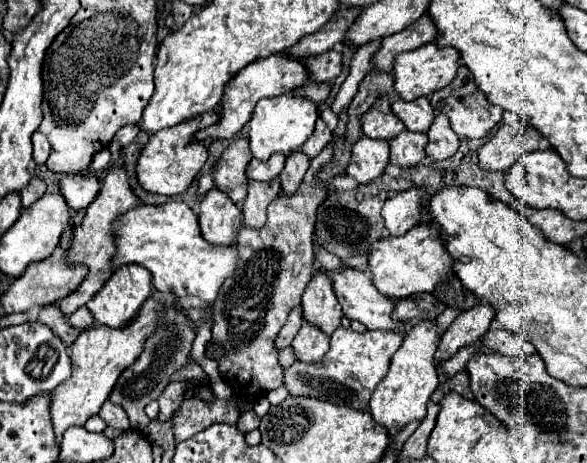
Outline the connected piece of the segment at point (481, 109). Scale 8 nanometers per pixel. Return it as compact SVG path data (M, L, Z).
M465 64L459 66L457 78L447 88L433 92L431 106L435 108L435 112L445 112L449 116L451 128L457 132L459 138L485 138L503 118L503 110L487 102L485 94L479 90L475 78L471 76L471 70Z

